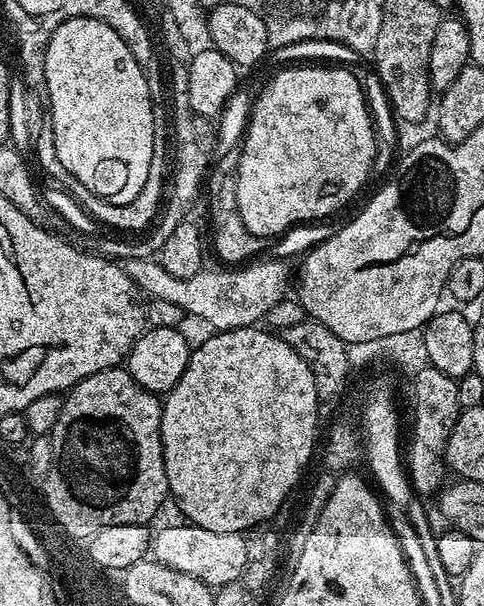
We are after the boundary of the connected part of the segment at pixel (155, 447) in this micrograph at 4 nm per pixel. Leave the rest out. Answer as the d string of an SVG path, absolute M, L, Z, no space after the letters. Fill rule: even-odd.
M115 368L104 372L96 372L92 376L80 380L75 386L70 387L62 400L60 420L56 420L54 431L48 437L52 444L52 464L44 479L44 485L46 485L44 506L46 504L47 508L50 509L48 510L49 517L60 523L71 539L83 538L83 540L89 540L94 537L96 532L100 532L100 528L112 528L112 524L146 526L157 516L158 509L165 502L168 502L170 485L168 484L166 469L164 468L164 452L162 451L162 402L159 395L153 394L151 390L144 389L140 384L136 384L136 380L132 377L129 370Z

